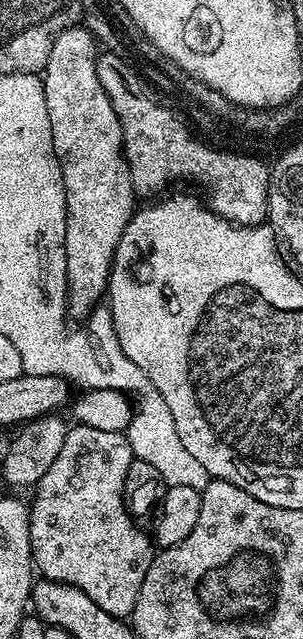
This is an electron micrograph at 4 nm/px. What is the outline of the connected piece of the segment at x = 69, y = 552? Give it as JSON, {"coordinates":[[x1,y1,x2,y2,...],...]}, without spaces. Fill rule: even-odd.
{"coordinates":[[81,425,71,426,66,432,60,457,56,457,48,473,44,473,33,488,34,503,30,507,30,544,34,567,47,580,79,587,106,613,117,617,133,616,138,594,156,558,151,536,147,532,146,536,134,524,137,523,135,516,128,510,126,478,135,458,125,434]]}

